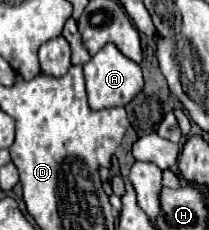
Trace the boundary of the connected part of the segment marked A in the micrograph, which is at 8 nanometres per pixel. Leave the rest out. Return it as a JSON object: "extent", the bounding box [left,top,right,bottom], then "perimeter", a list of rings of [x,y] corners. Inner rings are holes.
{"extent":[83,43,143,111],"perimeter":[[[107,43],[99,53],[91,57],[89,63],[83,65],[85,83],[87,83],[87,95],[89,95],[89,107],[93,111],[127,105],[143,87],[143,75],[135,61],[127,59],[113,43]]]}

